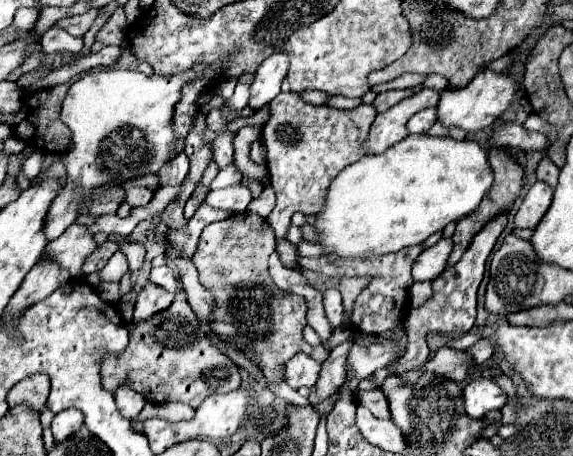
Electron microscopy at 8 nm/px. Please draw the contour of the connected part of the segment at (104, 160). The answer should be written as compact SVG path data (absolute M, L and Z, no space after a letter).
M197 62L197 66L171 76L145 76L135 70L97 70L71 84L61 110L61 122L71 130L71 146L61 156L67 182L47 212L47 240L59 238L77 222L85 194L101 188L123 188L129 180L157 174L163 164L177 156L173 132L175 104L181 98L183 86L201 78L207 68L207 62Z

